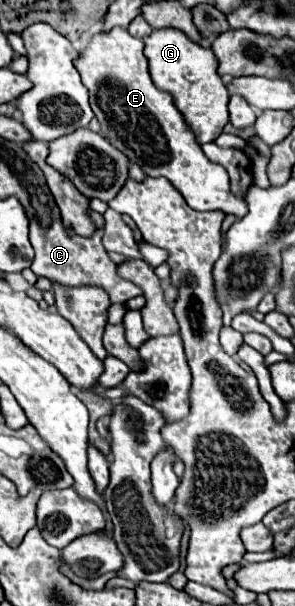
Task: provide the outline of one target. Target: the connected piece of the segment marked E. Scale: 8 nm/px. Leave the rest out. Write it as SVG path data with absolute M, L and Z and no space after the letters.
M113 28L107 34L103 32L95 34L91 44L81 52L77 70L91 94L91 108L101 124L101 134L115 148L119 148L131 162L139 164L147 176L153 176L153 178L165 176L167 180L171 180L171 184L175 184L175 188L183 194L187 204L193 206L195 210L223 210L239 218L247 212L247 204L241 198L235 198L231 194L227 170L221 164L213 164L203 154L195 136L187 128L181 112L173 106L173 98L167 92L157 90L155 84L151 82L149 60L143 54L143 40L133 38L125 28Z

